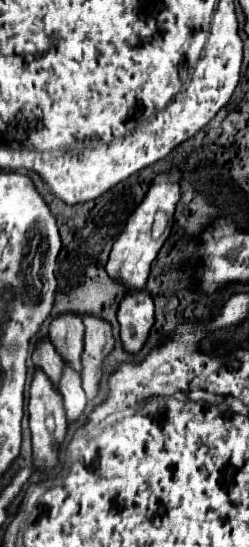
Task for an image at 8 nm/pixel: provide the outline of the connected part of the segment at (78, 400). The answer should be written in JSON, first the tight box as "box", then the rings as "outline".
{"box":[60,366,88,422],"outline":[[[64,366],[64,376],[62,376],[62,382],[60,382],[60,394],[64,398],[64,410],[66,410],[68,422],[80,420],[88,400],[86,400],[86,394],[82,390],[78,372],[70,370],[68,366]]]}

